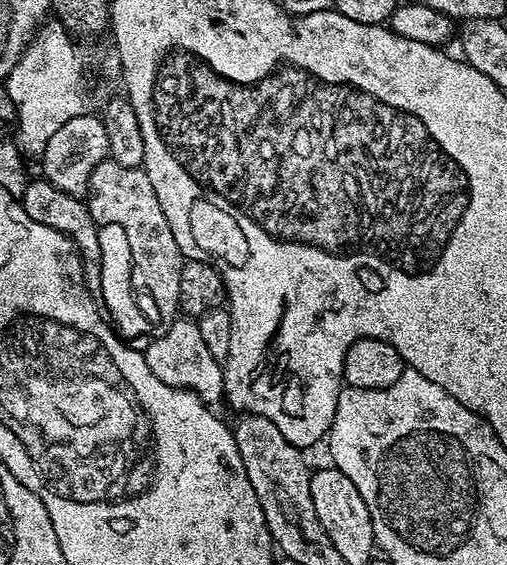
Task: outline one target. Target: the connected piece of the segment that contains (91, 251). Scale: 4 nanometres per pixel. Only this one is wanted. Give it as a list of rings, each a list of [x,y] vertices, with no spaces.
[[[38,178],[30,179],[25,186],[25,193],[19,197],[22,206],[31,214],[35,222],[43,222],[43,226],[51,226],[51,230],[59,230],[77,247],[77,253],[81,256],[81,265],[85,275],[85,285],[91,294],[91,298],[100,301],[100,275],[102,273],[102,251],[99,248],[98,224],[89,213],[88,203],[80,196],[72,196],[63,190],[59,190],[50,180]]]

